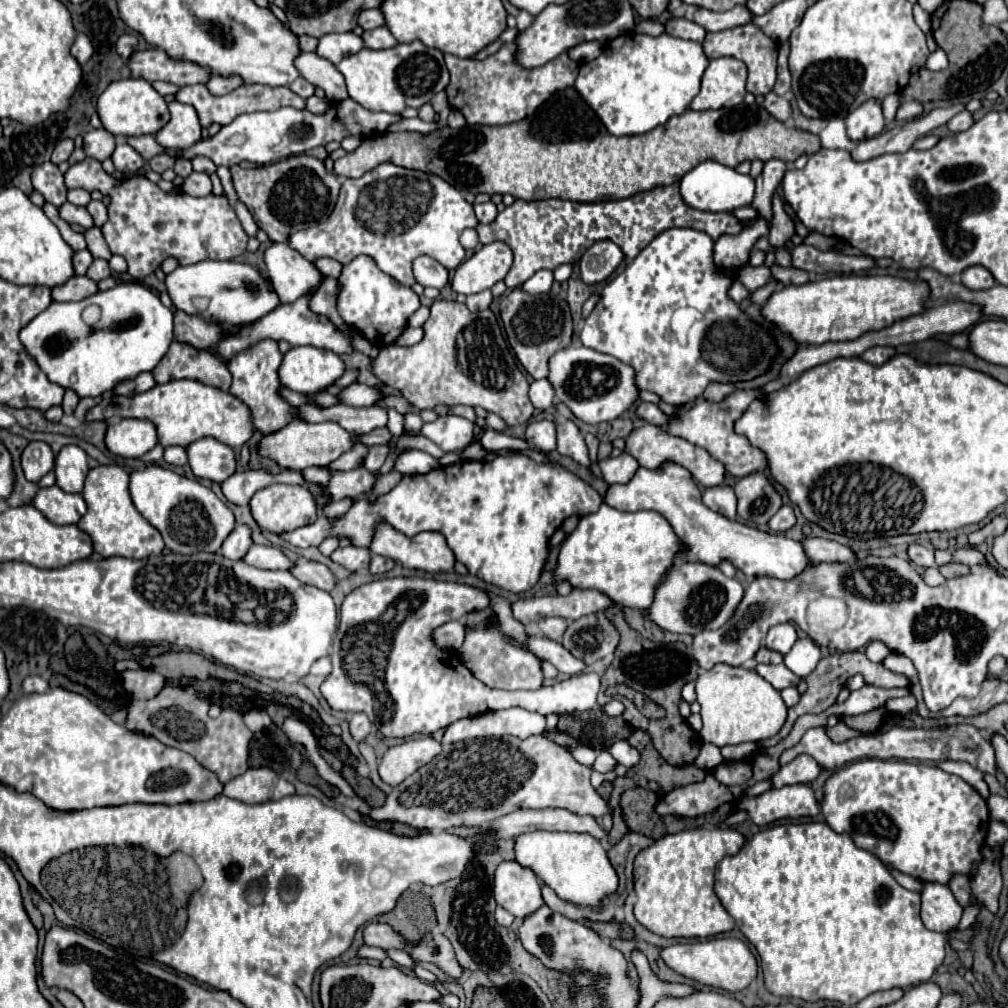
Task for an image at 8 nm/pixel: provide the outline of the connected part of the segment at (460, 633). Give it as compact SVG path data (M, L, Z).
M448 621L448 623L440 625L440 629L436 629L436 633L432 633L432 641L436 641L436 645L440 645L440 649L448 649L448 651L460 649L460 645L464 643L464 623Z

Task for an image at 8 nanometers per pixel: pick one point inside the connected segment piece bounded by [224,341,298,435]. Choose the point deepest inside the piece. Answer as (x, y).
(255, 380)

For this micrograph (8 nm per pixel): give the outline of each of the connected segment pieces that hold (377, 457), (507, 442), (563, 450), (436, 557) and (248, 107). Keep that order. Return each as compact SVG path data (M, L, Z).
M378 445L370 447L367 456L363 460L363 466L369 471L378 471L385 462L387 455L387 445Z
M477 417L475 424L480 428L486 429L484 437L480 439L480 445L484 451L500 451L500 449L528 449L526 441L520 441L520 439L514 439L506 433L498 433L494 429L490 429L487 426L484 418Z
M564 421L556 425L558 429L558 453L574 459L582 467L590 467L590 457L588 457L588 447L584 443L584 437L580 429L574 425L574 421Z
M378 521L374 525L370 551L384 555L384 557L392 557L408 569L424 569L424 571L432 571L432 573L454 569L454 553L450 551L444 535L436 533L436 531L424 531L424 533L416 533L414 537L408 537L408 535L400 533L398 529L392 529L392 525L388 525L386 521Z
M240 85L238 89L234 89L232 93L228 93L224 97L214 97L214 95L208 93L208 89L180 89L176 99L192 105L198 111L202 127L208 127L214 121L220 123L220 125L226 125L236 115L252 113L252 111L274 111L274 109L280 109L280 107L306 109L306 101L302 97L298 97L294 91L290 91L288 87L274 87L272 89L272 87L266 87L266 85Z

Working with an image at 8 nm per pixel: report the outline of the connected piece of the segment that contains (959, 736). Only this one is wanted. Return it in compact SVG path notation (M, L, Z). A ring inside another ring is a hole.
M894 725L886 733L876 733L876 735L860 735L854 739L848 739L844 743L832 743L824 731L824 727L814 727L804 733L798 745L788 749L782 757L780 763L786 765L790 763L796 755L808 753L812 755L820 767L824 769L840 769L846 763L858 761L858 759L916 759L916 761L966 761L972 767L984 771L984 773L996 773L996 755L990 739L978 731L974 725L954 725L948 729L912 729L912 727L900 727Z

